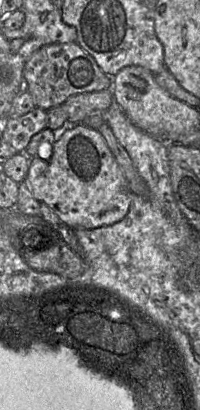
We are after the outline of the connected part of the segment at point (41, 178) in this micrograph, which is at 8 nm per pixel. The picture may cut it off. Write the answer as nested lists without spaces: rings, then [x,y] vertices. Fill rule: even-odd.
[[[84,124],[58,132],[49,159],[30,159],[25,179],[33,197],[46,204],[62,224],[72,229],[94,229],[122,220],[128,213],[132,192],[101,134]]]

